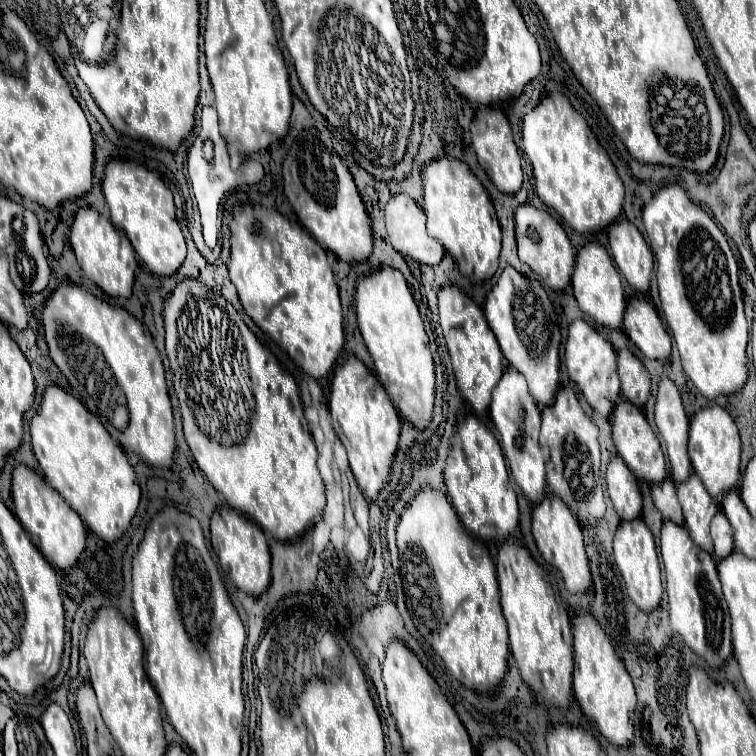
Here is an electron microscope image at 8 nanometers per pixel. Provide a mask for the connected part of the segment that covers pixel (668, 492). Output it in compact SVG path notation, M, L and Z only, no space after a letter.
M666 478L664 482L652 484L652 500L654 500L656 508L660 510L662 518L672 520L676 524L684 522L682 510L680 510L680 502L676 498L676 482Z

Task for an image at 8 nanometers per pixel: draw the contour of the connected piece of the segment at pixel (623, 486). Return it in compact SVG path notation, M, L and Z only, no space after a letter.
M614 456L608 462L606 484L610 500L622 520L636 520L642 512L642 494L636 482L636 476L624 466L620 456Z

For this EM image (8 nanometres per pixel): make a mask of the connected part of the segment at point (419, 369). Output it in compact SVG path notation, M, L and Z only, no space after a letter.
M388 268L358 278L356 316L362 338L374 360L374 372L390 394L396 410L416 428L424 428L434 408L434 362L418 304L402 274Z

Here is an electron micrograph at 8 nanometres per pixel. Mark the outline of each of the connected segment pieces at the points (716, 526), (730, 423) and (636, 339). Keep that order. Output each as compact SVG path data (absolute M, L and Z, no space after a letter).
M718 512L710 524L710 530L712 530L712 540L714 540L714 556L716 560L722 560L734 550L732 526L728 518L722 512Z
M708 406L694 414L690 420L690 442L688 454L692 468L700 474L710 496L720 502L720 496L726 490L732 490L740 482L740 434L732 416L722 406Z
M632 298L624 312L624 332L642 350L646 358L666 360L672 352L668 336L656 308L644 298Z

